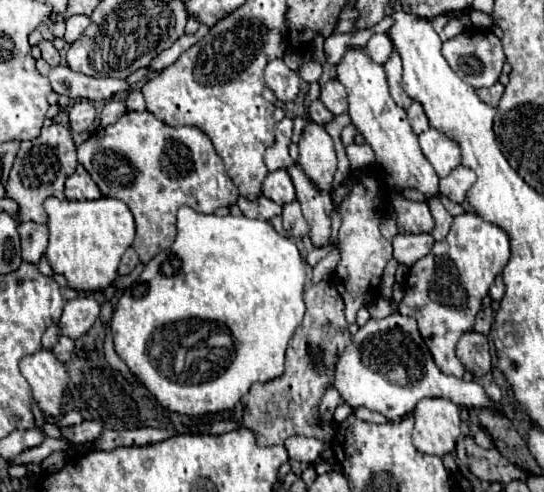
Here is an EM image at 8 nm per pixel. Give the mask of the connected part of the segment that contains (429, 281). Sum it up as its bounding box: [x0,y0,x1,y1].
[398,214,510,380]

